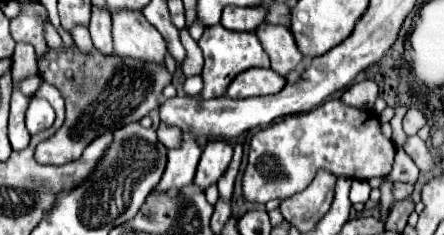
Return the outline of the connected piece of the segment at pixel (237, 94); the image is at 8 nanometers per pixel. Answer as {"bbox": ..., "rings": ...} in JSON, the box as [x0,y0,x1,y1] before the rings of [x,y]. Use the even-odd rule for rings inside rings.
{"bbox":[228,68,286,98],"rings":[[[248,68],[246,72],[238,74],[232,84],[228,86],[230,98],[252,98],[252,96],[266,96],[278,94],[286,84],[284,76],[278,76],[272,68]]]}

